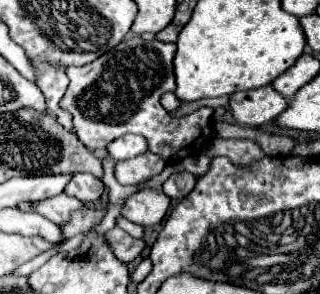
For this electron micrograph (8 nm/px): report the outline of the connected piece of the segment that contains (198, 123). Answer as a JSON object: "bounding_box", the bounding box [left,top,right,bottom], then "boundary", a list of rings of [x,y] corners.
{"bounding_box":[59,36,213,162],"boundary":[[[131,36],[97,60],[79,68],[69,68],[67,76],[71,82],[59,104],[63,110],[71,112],[75,134],[89,150],[107,148],[109,142],[129,132],[145,136],[151,152],[159,154],[165,162],[177,162],[203,150],[205,130],[213,130],[213,122],[209,122],[213,110],[199,108],[177,118],[161,106],[161,96],[175,90],[175,50],[175,44],[165,44],[159,40],[147,42],[141,36]]]}

